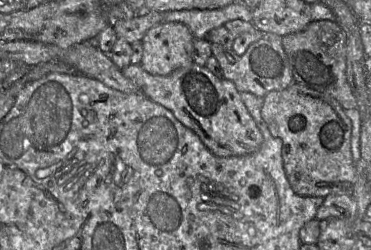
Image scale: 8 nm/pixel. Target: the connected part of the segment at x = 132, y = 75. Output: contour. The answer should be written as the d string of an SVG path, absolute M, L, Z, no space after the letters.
M192 63L169 75L153 75L140 65L129 64L122 73L133 81L145 96L172 111L186 127L193 130L203 144L216 156L238 157L256 152L263 136L241 100L232 81L212 74L205 66Z

